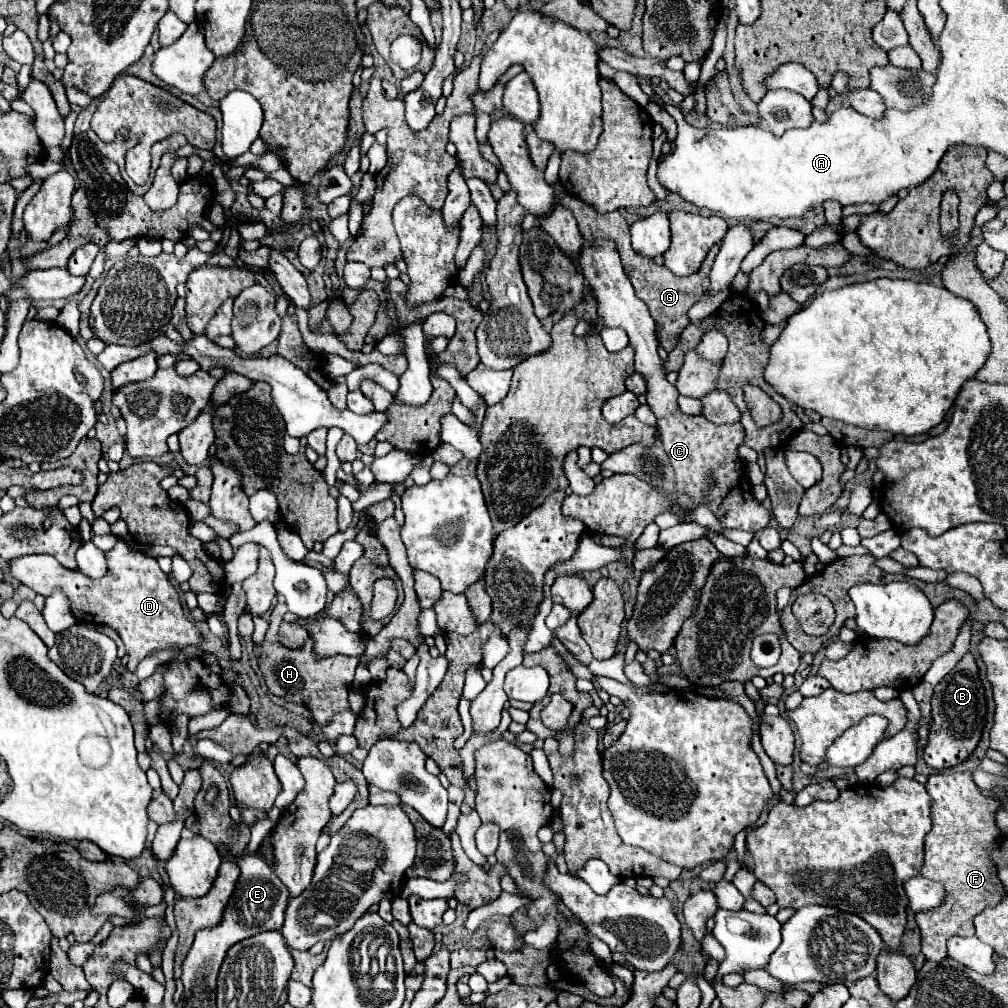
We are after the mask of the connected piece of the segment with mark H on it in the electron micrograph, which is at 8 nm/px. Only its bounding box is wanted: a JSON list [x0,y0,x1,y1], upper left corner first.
[255,603,359,726]

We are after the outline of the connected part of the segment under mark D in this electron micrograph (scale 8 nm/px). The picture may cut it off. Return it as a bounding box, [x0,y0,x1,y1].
[9,540,201,672]

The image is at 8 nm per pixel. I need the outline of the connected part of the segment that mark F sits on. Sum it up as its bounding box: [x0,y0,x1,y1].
[915,772,1005,962]

